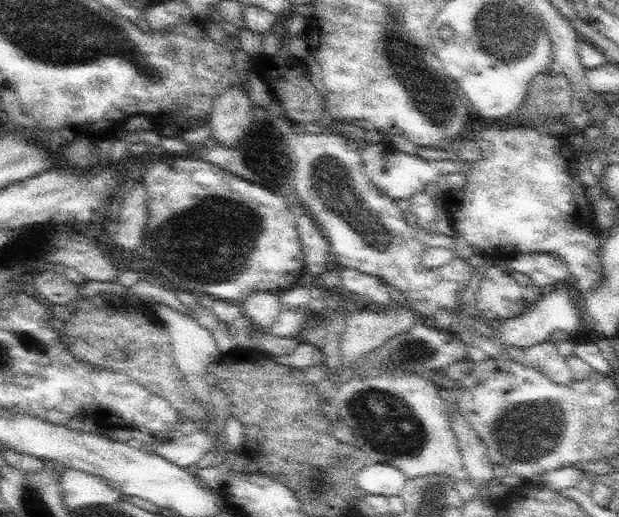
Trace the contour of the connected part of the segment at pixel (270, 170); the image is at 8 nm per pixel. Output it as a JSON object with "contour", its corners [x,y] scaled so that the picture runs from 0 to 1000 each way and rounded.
{"contour":[[[415,209],[415,213],[418,213],[418,238],[414,234],[405,238],[405,248],[389,265],[386,279],[376,284],[363,284],[347,265],[339,263],[331,269],[331,280],[325,288],[318,288],[318,292],[312,292],[312,298],[305,296],[300,302],[341,311],[354,325],[367,327],[370,333],[391,340],[405,352],[425,356],[428,364],[438,364],[446,373],[451,371],[451,375],[464,381],[467,379],[467,356],[473,352],[470,348],[470,325],[473,325],[478,309],[473,290],[467,282],[465,267],[473,257],[472,246],[477,244],[477,236],[467,228],[454,232],[447,224],[438,224],[428,211]]]}

